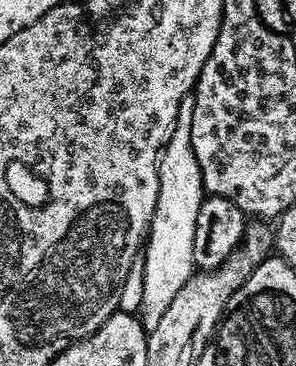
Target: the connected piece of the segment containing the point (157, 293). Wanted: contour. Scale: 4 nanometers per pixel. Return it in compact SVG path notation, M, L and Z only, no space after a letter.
M194 94L186 96L178 108L177 126L169 143L163 148L158 165L157 206L150 220L148 235L143 251L144 290L139 318L143 327L150 332L157 327L158 320L173 303L174 297L195 272L193 238L196 230L197 211L205 196L200 164L192 147Z

